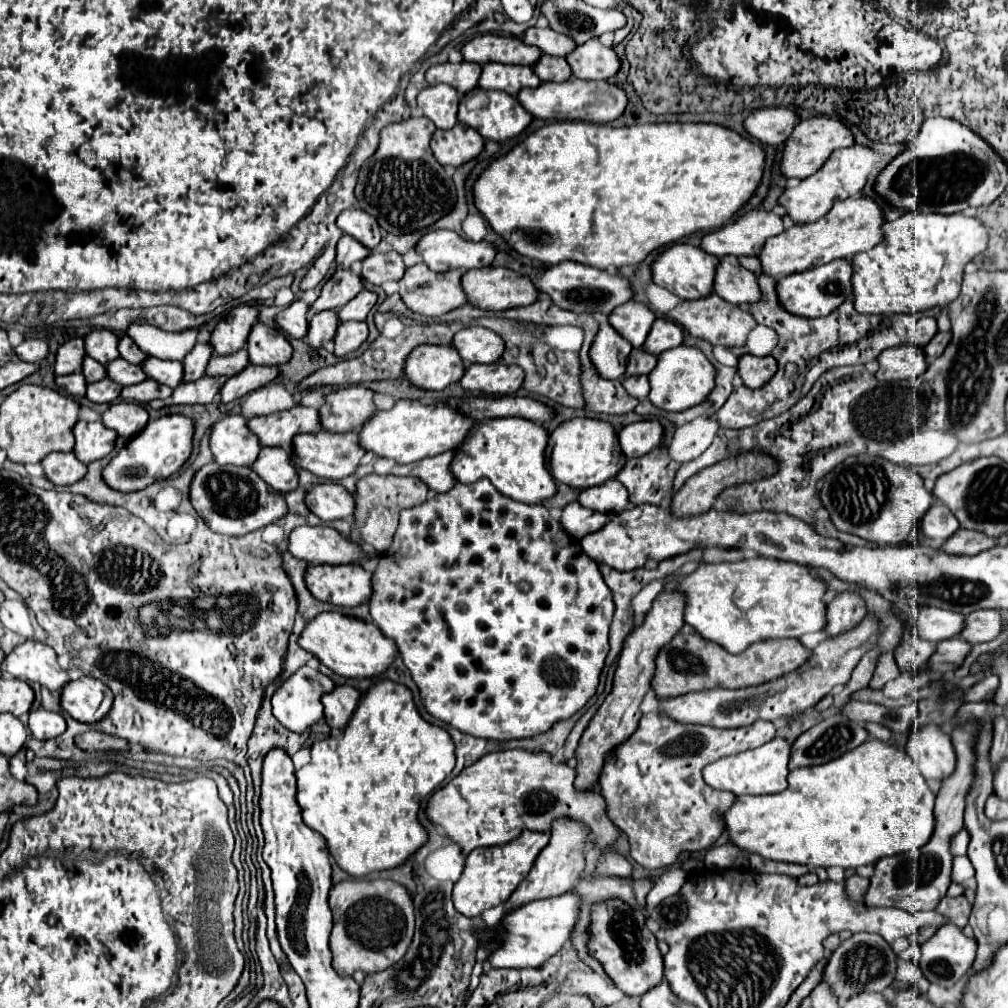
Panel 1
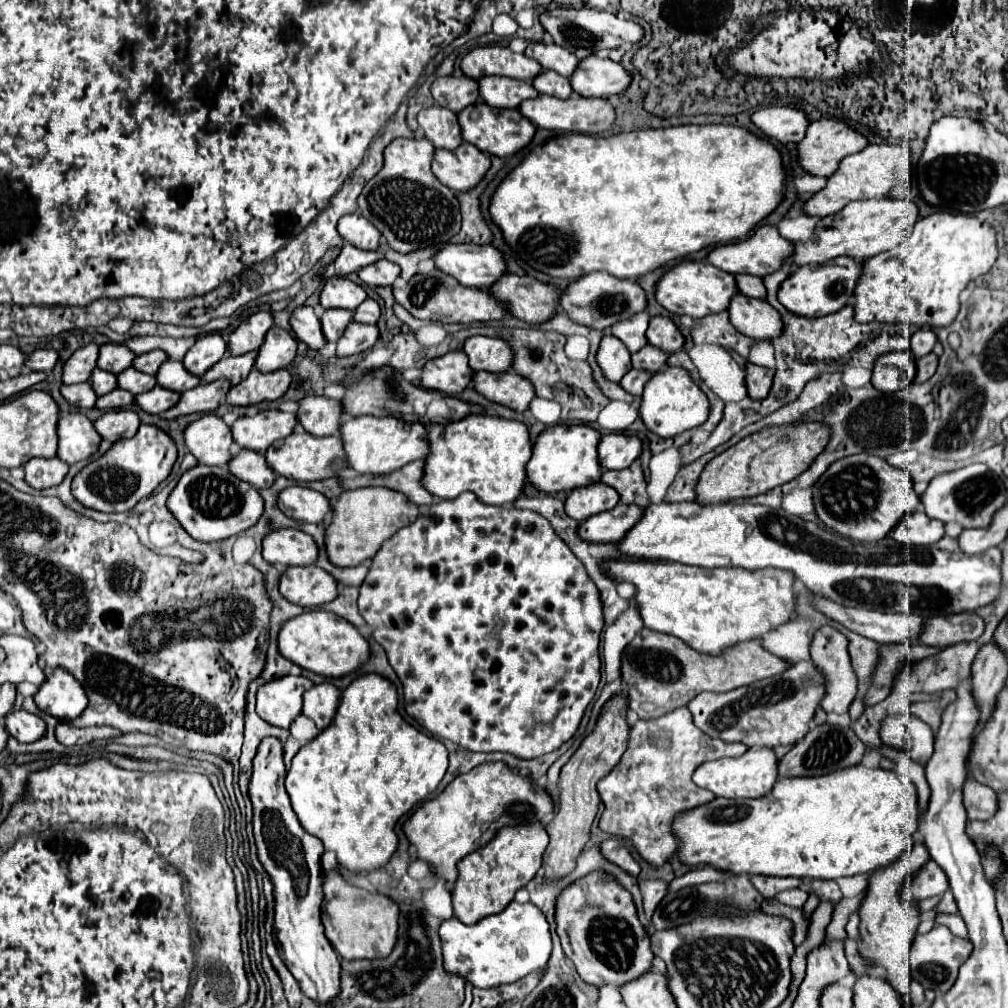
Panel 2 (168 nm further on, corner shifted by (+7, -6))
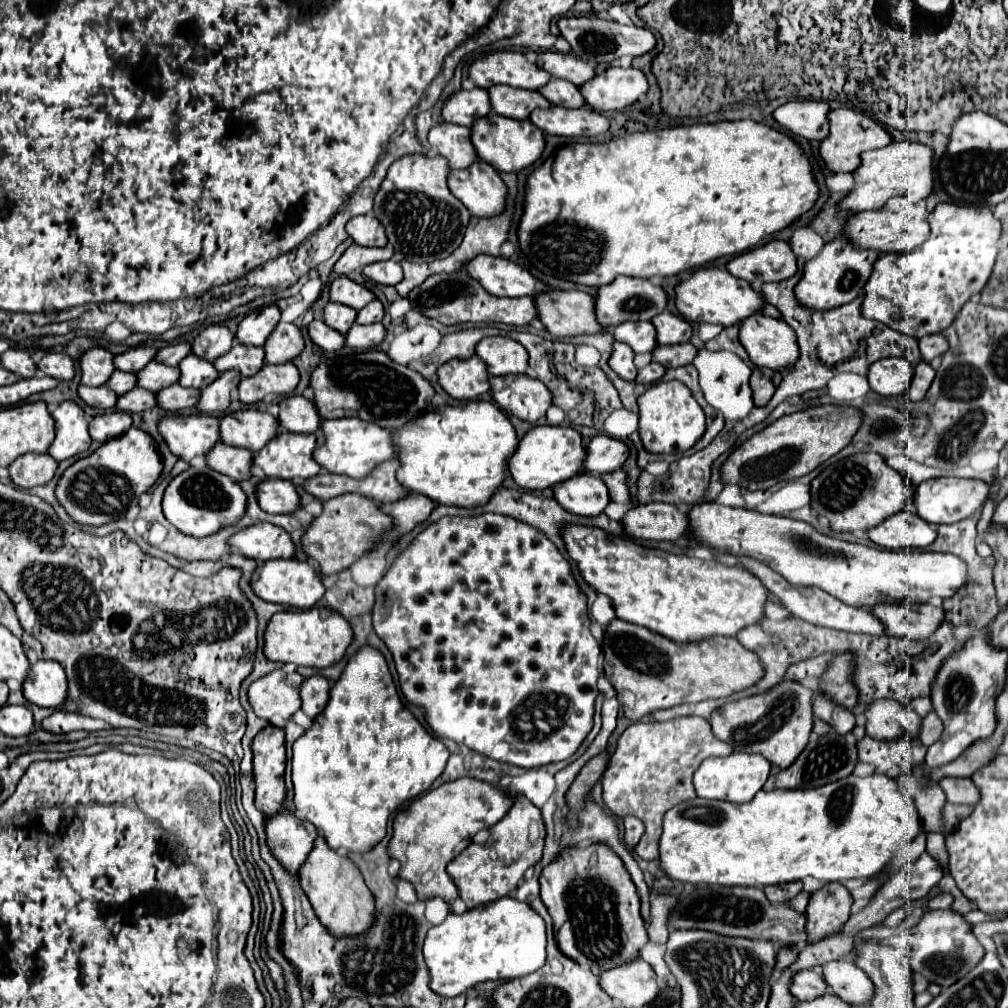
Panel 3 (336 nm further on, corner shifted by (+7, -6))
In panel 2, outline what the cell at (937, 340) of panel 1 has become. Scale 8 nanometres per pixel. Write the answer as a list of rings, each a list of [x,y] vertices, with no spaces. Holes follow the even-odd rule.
[[[929,352],[929,354],[925,354],[925,356],[921,356],[919,360],[917,360],[917,382],[925,382],[927,378],[931,378],[933,374],[935,374],[935,370],[937,370],[937,354],[935,352]]]

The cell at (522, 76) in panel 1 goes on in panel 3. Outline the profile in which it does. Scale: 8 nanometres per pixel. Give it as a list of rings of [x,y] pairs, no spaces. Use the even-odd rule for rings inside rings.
[[[493,86],[489,90],[493,112],[511,120],[527,120],[535,108],[549,108],[551,104],[535,90],[515,90],[511,86]]]

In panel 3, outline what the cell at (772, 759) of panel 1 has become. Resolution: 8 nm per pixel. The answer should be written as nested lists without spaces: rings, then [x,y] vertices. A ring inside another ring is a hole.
[[[733,752],[725,758],[707,758],[701,762],[697,772],[693,774],[693,786],[699,798],[707,800],[727,800],[727,802],[747,802],[751,800],[767,782],[771,764],[759,754]]]

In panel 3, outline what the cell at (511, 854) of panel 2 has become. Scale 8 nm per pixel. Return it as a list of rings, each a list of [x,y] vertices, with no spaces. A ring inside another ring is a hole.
[[[507,790],[507,794],[513,800],[511,810],[501,818],[495,826],[489,828],[489,838],[485,844],[471,842],[459,856],[453,858],[453,862],[447,866],[447,874],[451,876],[453,884],[459,890],[461,900],[467,904],[467,908],[475,908],[487,902],[493,902],[495,898],[507,896],[507,892],[515,890],[519,886],[523,874],[527,868],[535,866],[539,862],[543,840],[545,840],[545,828],[541,824],[541,834],[535,840],[535,844],[529,840],[529,824],[533,820],[541,820],[541,810],[535,808],[525,796]]]

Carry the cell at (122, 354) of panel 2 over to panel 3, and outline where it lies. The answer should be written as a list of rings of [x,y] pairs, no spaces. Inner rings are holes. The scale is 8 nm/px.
[[[153,346],[129,348],[127,352],[115,356],[115,368],[123,372],[139,372],[155,358],[155,354],[157,354],[157,348]]]

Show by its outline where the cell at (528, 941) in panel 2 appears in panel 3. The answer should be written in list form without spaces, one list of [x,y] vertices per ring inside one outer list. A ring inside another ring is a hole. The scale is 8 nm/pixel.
[[[497,898],[461,916],[449,914],[439,926],[429,928],[423,956],[431,974],[431,990],[447,998],[487,980],[527,976],[545,964],[545,922],[515,898]]]

